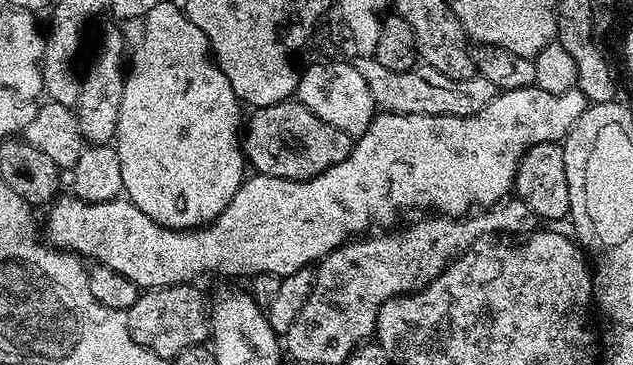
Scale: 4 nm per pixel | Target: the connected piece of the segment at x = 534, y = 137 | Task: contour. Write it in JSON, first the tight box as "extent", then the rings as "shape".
{"extent":[45,85,588,291],"shape":[[[530,85],[517,91],[496,92],[493,103],[489,103],[489,107],[485,107],[485,111],[477,111],[477,115],[469,115],[468,117],[401,115],[400,113],[379,111],[376,112],[375,118],[371,120],[366,131],[361,136],[354,138],[349,155],[345,159],[341,159],[341,163],[329,167],[321,175],[310,177],[308,181],[290,181],[280,177],[270,177],[264,173],[248,176],[233,195],[233,199],[229,199],[229,207],[225,207],[225,211],[221,211],[221,215],[217,215],[217,219],[213,219],[207,225],[199,226],[198,229],[164,229],[162,225],[159,225],[153,219],[149,219],[149,215],[145,215],[145,211],[141,211],[132,201],[126,199],[82,201],[74,195],[60,195],[46,210],[46,213],[48,213],[45,237],[56,249],[70,251],[83,259],[92,257],[90,260],[94,264],[108,265],[113,267],[113,271],[121,271],[121,275],[125,275],[125,279],[133,279],[133,283],[143,291],[160,289],[166,285],[191,283],[196,280],[194,277],[199,277],[202,273],[220,273],[223,277],[244,277],[244,279],[255,277],[258,273],[277,275],[279,278],[288,277],[293,275],[293,271],[314,266],[322,261],[325,255],[329,255],[335,250],[337,246],[344,245],[346,241],[366,234],[376,227],[394,226],[398,222],[395,220],[399,217],[399,209],[423,209],[419,211],[430,211],[435,215],[446,215],[459,219],[480,207],[498,205],[512,192],[515,183],[515,172],[519,166],[519,161],[523,158],[524,151],[537,143],[545,143],[546,141],[562,142],[563,138],[567,136],[567,132],[577,123],[577,119],[581,119],[581,115],[587,109],[588,104],[585,95],[577,87],[565,91],[561,95],[549,95],[549,91],[541,91],[535,88],[534,85]]]}

